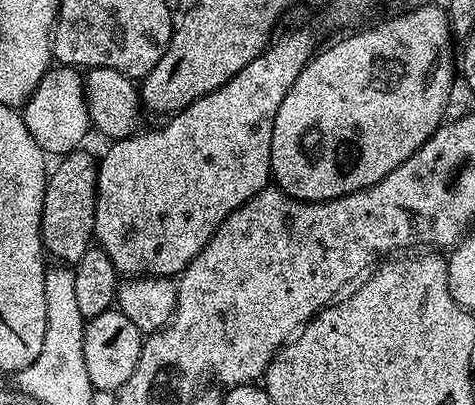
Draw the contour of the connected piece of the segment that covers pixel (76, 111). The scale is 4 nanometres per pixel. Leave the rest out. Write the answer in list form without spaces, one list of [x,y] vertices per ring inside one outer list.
[[[56,65],[48,70],[41,84],[37,84],[27,103],[22,106],[21,113],[25,120],[25,128],[29,128],[29,136],[37,140],[44,154],[62,156],[80,149],[84,145],[83,137],[86,136],[87,130],[92,129],[85,100],[83,74],[73,66]]]

